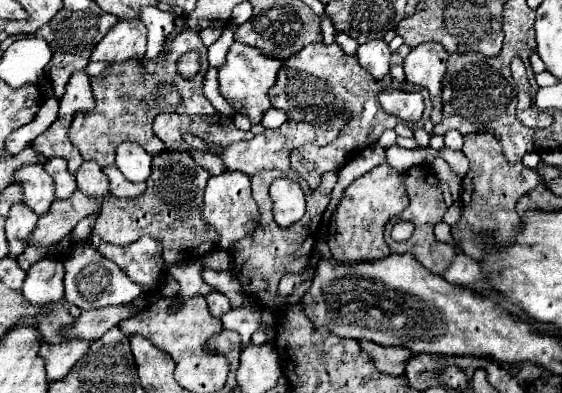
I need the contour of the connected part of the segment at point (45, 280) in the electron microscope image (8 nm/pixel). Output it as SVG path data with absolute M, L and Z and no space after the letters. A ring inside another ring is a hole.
M42 258L32 264L22 286L24 298L32 306L44 306L48 302L58 302L64 296L64 266L60 260Z

